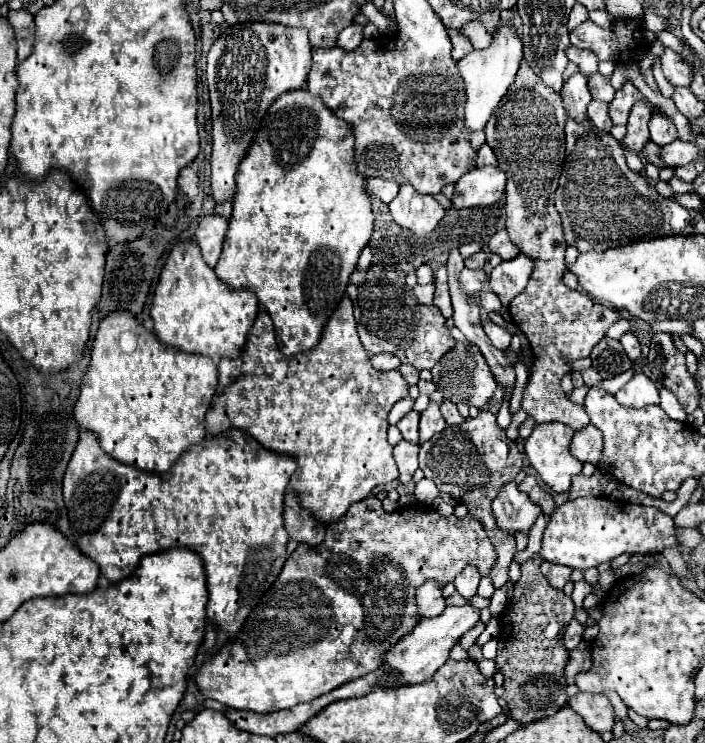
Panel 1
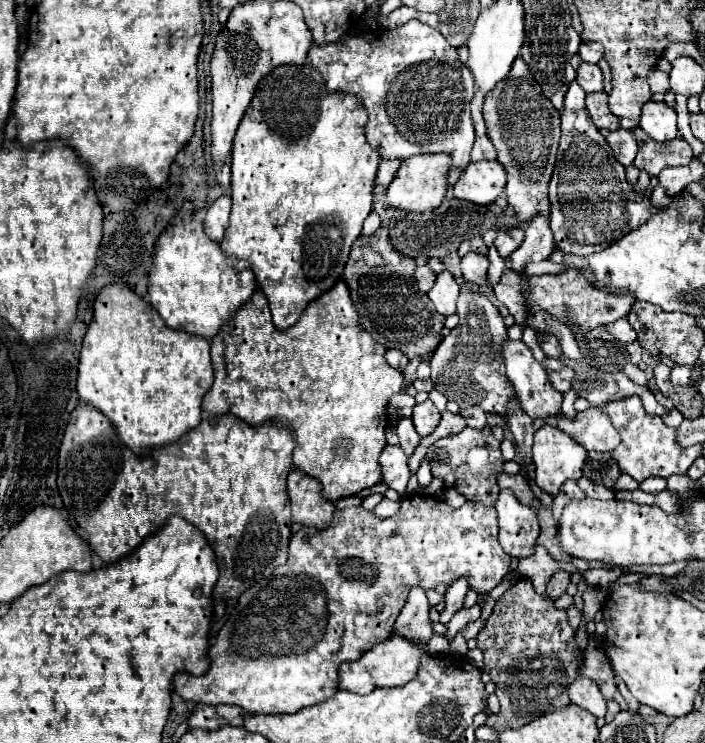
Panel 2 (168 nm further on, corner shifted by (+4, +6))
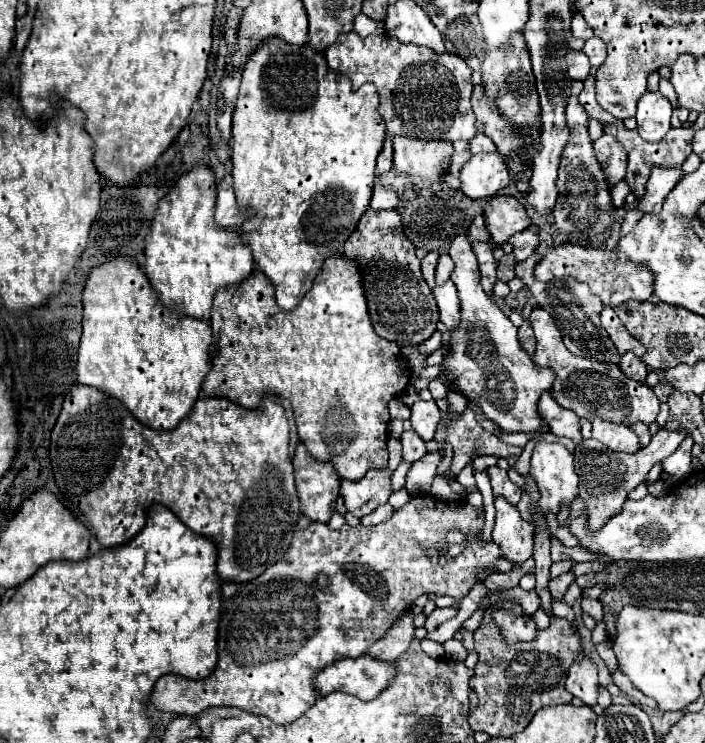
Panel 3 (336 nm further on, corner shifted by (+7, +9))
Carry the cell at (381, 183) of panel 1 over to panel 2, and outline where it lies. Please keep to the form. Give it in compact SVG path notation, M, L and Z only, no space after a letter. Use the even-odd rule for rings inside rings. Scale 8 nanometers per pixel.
M382 160L382 162L380 162L380 166L378 166L376 184L388 186L388 184L394 180L394 176L396 176L396 172L398 172L398 166L400 166L400 160L392 160L392 162L388 162L388 160Z

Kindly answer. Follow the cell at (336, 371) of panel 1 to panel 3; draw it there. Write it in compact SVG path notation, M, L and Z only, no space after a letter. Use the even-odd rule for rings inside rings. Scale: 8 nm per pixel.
M343 255L327 257L311 291L291 311L277 307L275 289L267 275L253 269L247 281L215 293L211 327L215 355L213 367L203 381L207 397L225 397L245 409L255 409L263 393L281 395L293 405L297 431L307 451L315 459L331 461L343 479L359 481L369 469L387 467L387 427L391 421L387 403L407 389L411 369L401 355L401 347L375 333L355 261L347 261Z

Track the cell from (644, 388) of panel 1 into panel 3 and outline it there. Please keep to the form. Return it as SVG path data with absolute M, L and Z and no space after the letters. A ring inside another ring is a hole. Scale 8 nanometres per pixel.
M535 307L529 317L537 337L537 349L533 361L539 367L549 367L555 371L551 397L555 397L559 405L575 411L577 417L587 421L593 421L595 417L603 417L611 423L621 423L627 427L631 427L635 421L641 421L645 425L655 421L659 413L659 399L651 387L625 377L615 363L607 363L607 361L601 363L601 361L591 361L587 357L575 357L563 345L561 333L545 309Z

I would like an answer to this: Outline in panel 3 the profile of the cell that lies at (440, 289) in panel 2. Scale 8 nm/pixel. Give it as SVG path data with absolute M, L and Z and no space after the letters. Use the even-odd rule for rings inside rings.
M451 281L433 289L433 295L439 305L439 321L445 323L447 329L457 329L461 321L461 303L457 297L457 289Z

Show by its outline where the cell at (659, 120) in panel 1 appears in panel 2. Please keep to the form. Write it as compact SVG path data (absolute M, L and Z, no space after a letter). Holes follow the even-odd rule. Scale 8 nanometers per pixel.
M646 102L642 108L640 128L656 142L668 142L678 136L676 112L666 102Z

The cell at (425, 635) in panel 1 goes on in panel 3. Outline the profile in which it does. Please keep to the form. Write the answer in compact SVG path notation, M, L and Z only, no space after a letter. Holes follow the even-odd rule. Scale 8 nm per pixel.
M357 657L357 659L341 659L335 665L323 667L315 675L315 693L321 697L341 691L349 693L361 701L375 699L395 677L395 663L377 661L373 657Z

